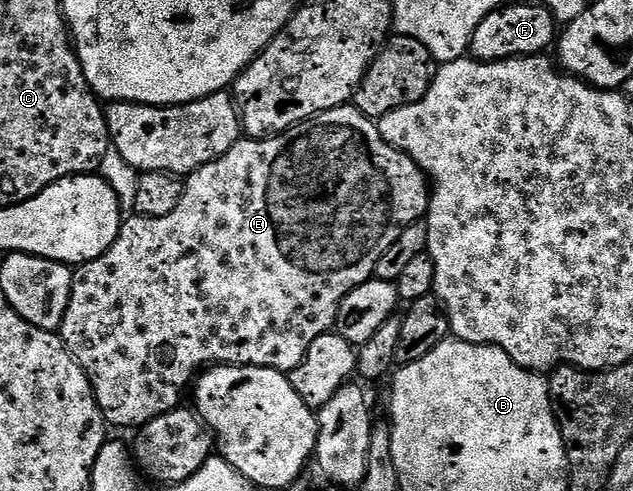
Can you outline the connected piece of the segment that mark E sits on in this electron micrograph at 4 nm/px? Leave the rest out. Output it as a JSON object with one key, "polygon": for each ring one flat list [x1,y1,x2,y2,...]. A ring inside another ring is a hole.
{"polygon":[[354,105,326,111,269,139,240,138,229,153,186,176,181,205,177,205,169,217,147,219,143,215,132,214,124,218,115,244,101,258,82,264,74,272,69,309,65,309,65,317,57,333,63,338,73,361,77,361,89,377,95,403,103,410,103,418,108,424,112,428,142,429,149,421,176,411,184,402,183,394,192,390,195,380,208,367,268,367,284,373,297,369,297,365,305,361,309,345,334,328,341,301,345,301,354,287,374,276,381,253,401,237,405,227,420,222,430,204,431,189,423,170,405,152,386,143,376,120,362,115]]}

